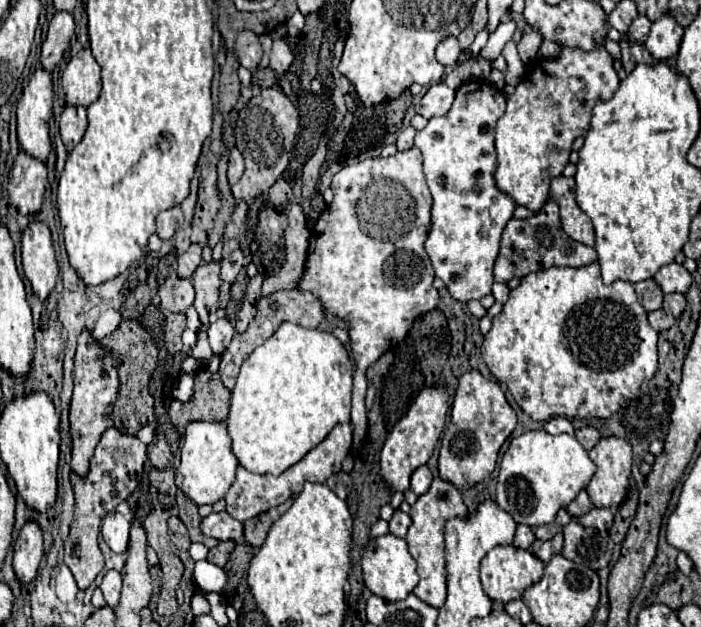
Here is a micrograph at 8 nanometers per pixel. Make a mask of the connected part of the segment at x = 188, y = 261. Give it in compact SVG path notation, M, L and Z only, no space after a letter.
M191 243L183 253L177 255L177 275L181 279L191 279L199 263L201 263L201 245Z

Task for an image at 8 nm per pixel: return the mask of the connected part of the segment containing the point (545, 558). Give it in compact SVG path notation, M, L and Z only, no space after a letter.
M555 537L555 539L551 539L551 541L535 541L533 545L531 545L531 551L533 551L533 555L535 557L539 557L543 563L549 563L549 559L555 555L555 553L559 553L559 543L561 539L559 537Z

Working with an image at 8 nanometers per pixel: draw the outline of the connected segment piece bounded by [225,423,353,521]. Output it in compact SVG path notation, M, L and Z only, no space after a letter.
M339 423L339 425L335 425L333 431L317 447L313 447L299 463L295 463L293 467L289 467L279 477L273 477L273 475L255 475L255 473L249 473L243 467L237 467L237 479L231 485L231 489L227 491L227 495L225 495L227 513L231 517L235 517L237 521L247 521L247 519L257 517L259 513L271 509L271 507L281 505L289 497L297 497L303 491L303 485L307 481L325 483L329 475L341 471L341 463L343 463L343 459L347 457L349 449L351 449L351 433L353 433L351 423Z

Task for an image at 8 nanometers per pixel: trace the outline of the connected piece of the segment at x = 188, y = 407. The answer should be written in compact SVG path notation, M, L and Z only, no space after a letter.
M199 367L195 373L193 397L187 403L173 401L169 407L169 418L179 434L184 435L191 421L225 421L227 419L227 389L219 373L211 373Z

